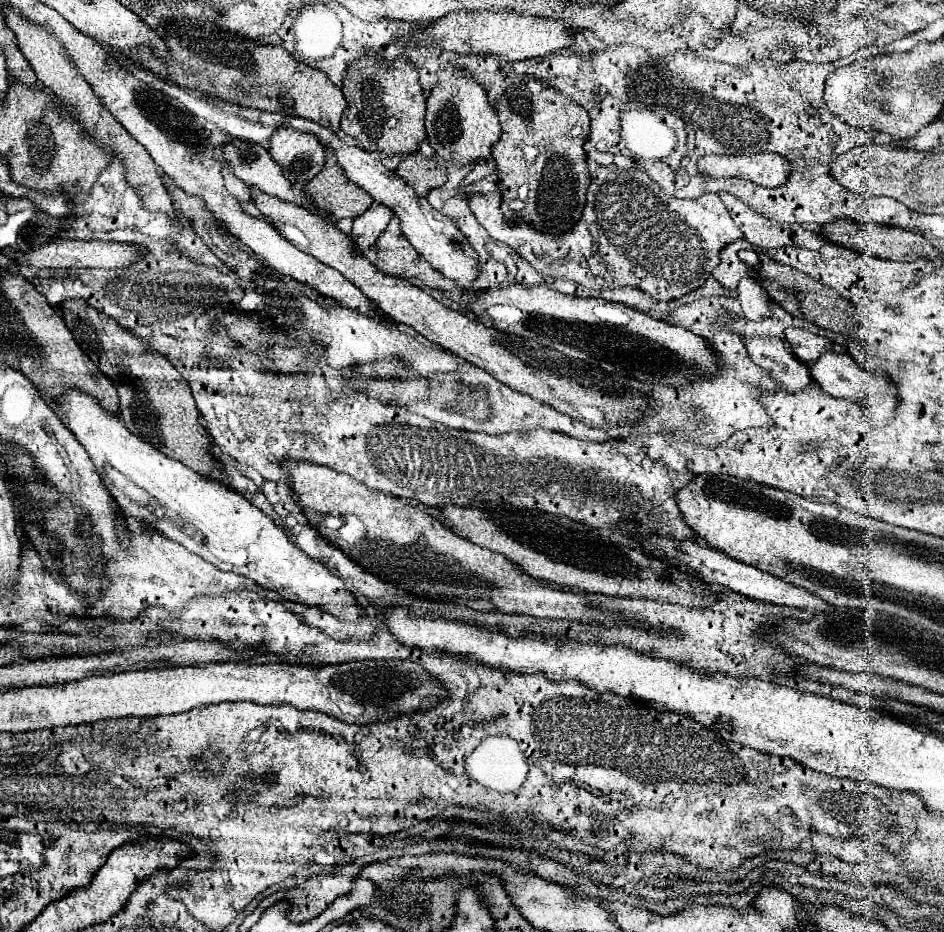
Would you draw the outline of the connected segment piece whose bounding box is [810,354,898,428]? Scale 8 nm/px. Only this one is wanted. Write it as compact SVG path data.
M822 354L822 358L818 358L812 366L810 366L810 376L820 384L820 388L836 398L848 398L848 400L856 400L862 402L868 410L870 410L870 422L880 428L884 426L894 414L896 410L896 390L892 384L888 384L882 376L878 374L870 374L864 368L860 368L850 356L846 354Z

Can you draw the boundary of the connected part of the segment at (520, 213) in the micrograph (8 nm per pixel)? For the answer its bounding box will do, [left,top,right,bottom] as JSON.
[492,78,590,234]

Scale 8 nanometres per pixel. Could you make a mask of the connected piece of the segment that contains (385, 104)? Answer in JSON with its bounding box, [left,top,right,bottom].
[342,50,426,158]

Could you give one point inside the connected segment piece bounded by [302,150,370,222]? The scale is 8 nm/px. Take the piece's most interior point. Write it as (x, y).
(332, 192)

